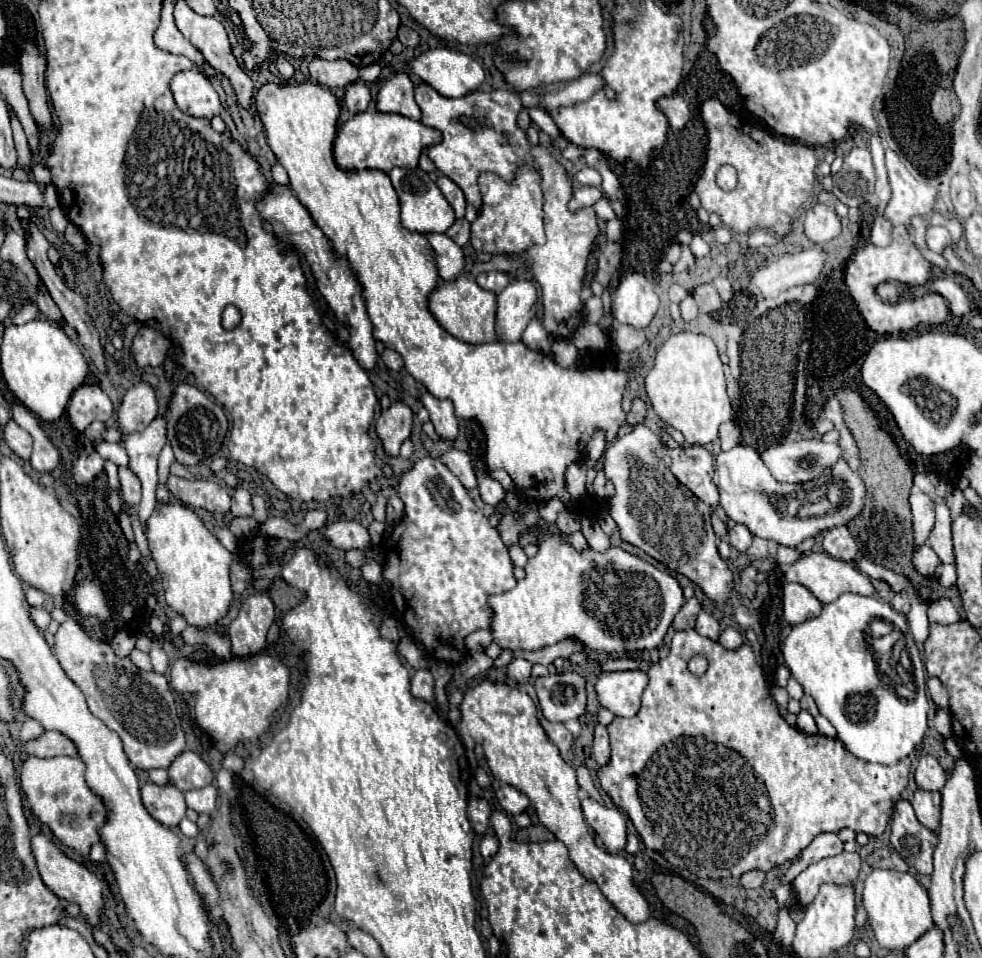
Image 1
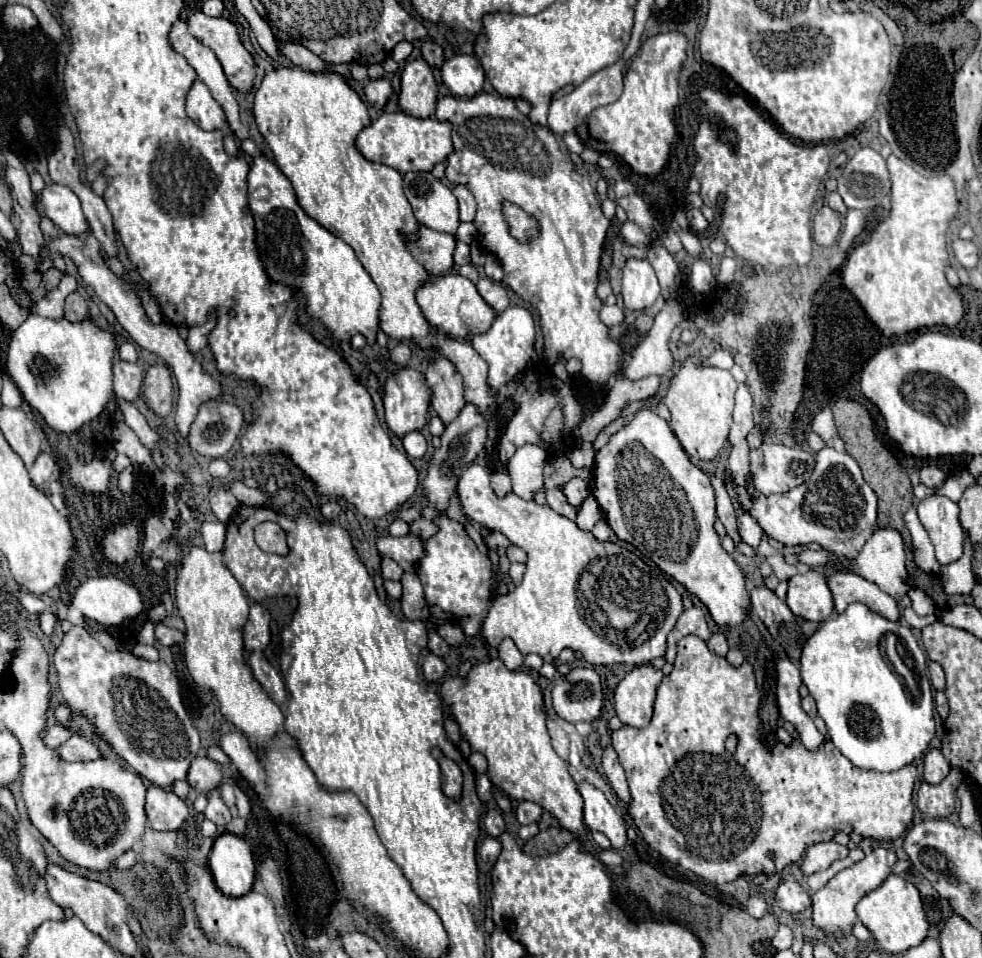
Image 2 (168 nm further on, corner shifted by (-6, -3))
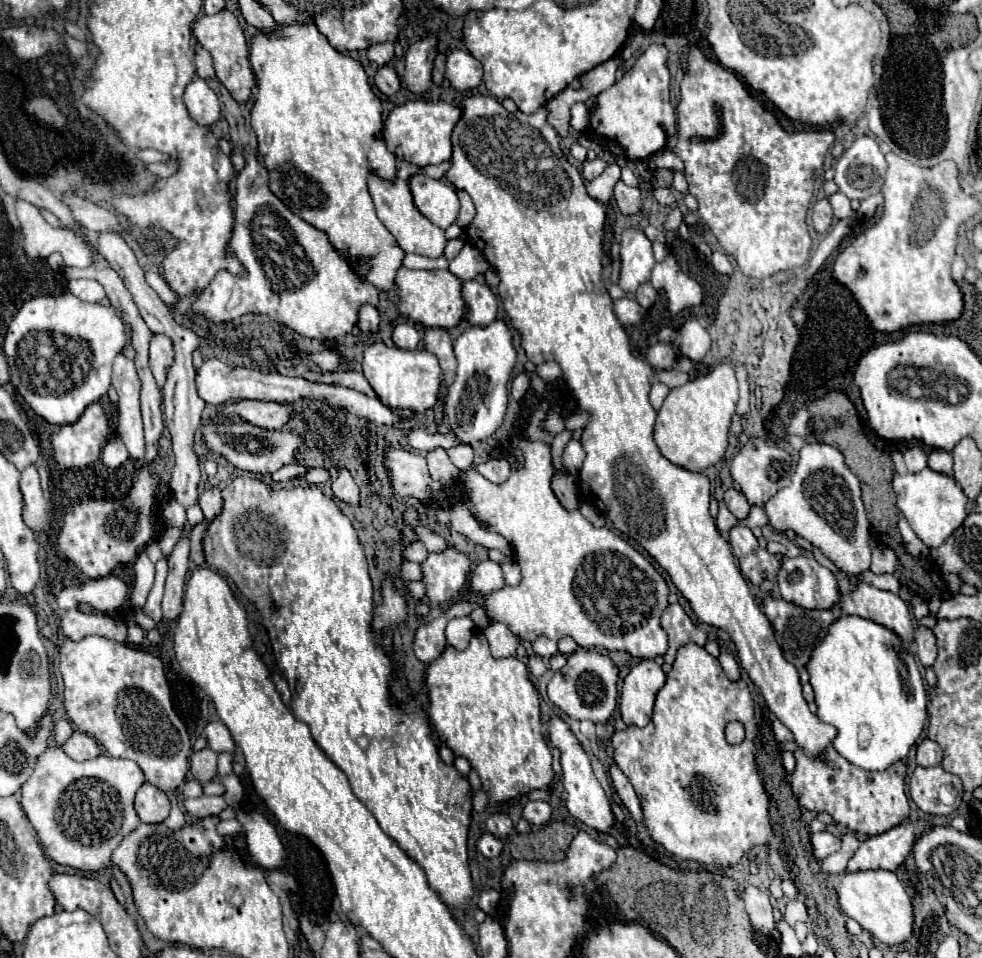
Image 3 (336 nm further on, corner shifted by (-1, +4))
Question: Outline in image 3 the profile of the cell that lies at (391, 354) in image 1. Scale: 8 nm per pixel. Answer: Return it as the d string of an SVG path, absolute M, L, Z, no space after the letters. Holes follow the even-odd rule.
M398 324L394 328L394 332L392 332L392 340L402 350L416 350L418 342L420 342L420 336L418 336L418 332L416 332L414 326L410 326L410 324Z

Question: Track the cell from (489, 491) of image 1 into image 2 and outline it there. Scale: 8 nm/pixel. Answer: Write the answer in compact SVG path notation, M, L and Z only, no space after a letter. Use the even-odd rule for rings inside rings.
M505 471L491 473L491 487L497 493L497 497L505 497L511 491L511 479Z

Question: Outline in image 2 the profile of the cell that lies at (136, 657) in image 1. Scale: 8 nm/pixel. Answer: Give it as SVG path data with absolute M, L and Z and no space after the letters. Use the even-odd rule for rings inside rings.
M137 643L133 647L133 653L141 659L147 659L147 661L157 661L159 659L159 653L157 653L157 647L153 645L143 645L143 643Z

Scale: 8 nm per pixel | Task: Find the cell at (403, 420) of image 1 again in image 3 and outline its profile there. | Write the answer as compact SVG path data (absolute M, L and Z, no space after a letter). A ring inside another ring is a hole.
M376 342L364 350L364 378L376 392L378 400L388 408L408 408L416 414L424 414L438 402L440 388L440 366L438 360L426 350L400 350L388 348L382 342Z

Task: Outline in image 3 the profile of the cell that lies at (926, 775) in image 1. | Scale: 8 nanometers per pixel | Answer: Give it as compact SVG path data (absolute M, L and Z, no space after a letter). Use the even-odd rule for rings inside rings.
M928 738L922 740L918 744L918 748L916 748L916 762L918 762L918 766L924 766L924 768L940 766L940 762L942 762L942 748L936 742L928 740Z

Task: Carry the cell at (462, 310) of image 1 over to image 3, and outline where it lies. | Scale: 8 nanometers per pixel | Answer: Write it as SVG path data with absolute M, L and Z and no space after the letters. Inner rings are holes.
M400 268L396 276L400 312L420 322L426 328L456 328L464 318L464 298L462 298L462 280L450 270L408 270Z

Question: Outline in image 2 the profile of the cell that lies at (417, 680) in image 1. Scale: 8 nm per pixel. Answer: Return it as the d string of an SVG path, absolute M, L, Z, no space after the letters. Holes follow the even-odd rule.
M429 653L427 657L425 657L425 663L423 663L423 675L425 675L425 679L427 681L439 681L443 675L445 675L445 669L447 669L447 665L445 665L445 661L441 659L441 657L437 657L435 653Z

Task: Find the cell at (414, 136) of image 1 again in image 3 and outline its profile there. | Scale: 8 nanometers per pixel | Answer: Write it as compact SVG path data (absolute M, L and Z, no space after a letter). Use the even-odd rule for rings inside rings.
M414 100L406 102L402 106L396 106L382 124L382 130L376 134L376 138L384 140L388 150L404 162L410 162L414 166L428 166L428 164L440 164L444 160L450 160L452 156L452 144L450 134L460 118L460 108L446 104L446 102L424 102Z

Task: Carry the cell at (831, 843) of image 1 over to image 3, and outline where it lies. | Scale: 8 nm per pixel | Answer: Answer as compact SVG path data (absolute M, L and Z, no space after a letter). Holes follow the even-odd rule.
M820 832L820 834L812 834L810 836L812 848L814 848L814 856L818 862L822 862L826 856L834 854L840 850L840 838L836 838L830 832Z

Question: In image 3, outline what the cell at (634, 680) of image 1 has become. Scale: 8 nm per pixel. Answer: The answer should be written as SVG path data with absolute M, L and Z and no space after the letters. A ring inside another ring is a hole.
M654 660L638 662L622 682L620 714L630 726L644 726L652 718L656 692L664 686L666 674Z

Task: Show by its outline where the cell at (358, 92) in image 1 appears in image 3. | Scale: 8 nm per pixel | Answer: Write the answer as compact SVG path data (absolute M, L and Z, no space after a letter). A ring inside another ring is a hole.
M382 66L382 68L378 68L378 72L376 72L376 76L374 76L374 84L376 84L378 90L380 90L382 94L386 94L386 96L392 96L392 94L396 94L396 92L400 90L400 78L398 78L398 74L394 72L392 66Z

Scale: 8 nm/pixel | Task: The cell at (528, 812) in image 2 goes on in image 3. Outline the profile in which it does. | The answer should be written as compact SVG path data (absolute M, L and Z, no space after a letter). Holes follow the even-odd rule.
M538 800L538 802L526 802L526 804L524 804L524 810L522 810L522 816L524 816L530 824L540 826L540 824L544 824L544 822L550 818L550 812L552 812L550 804Z

